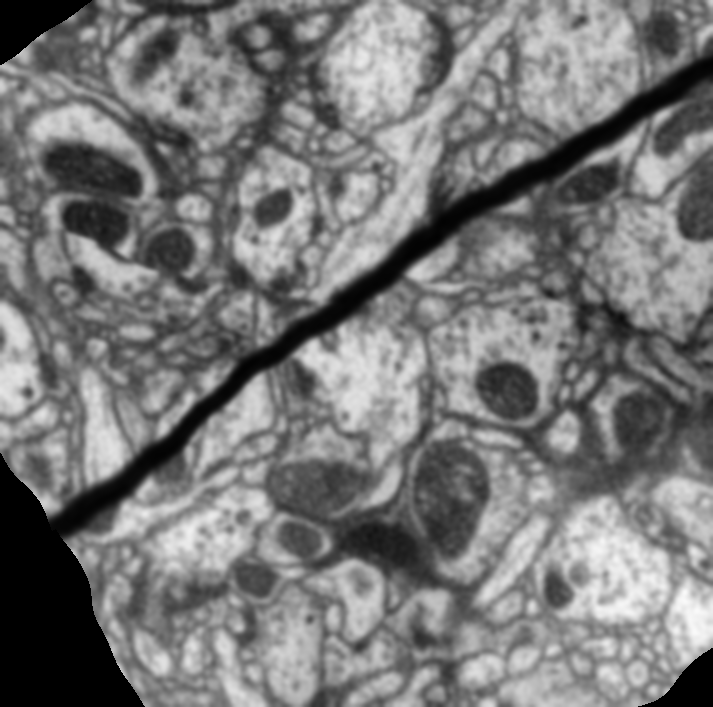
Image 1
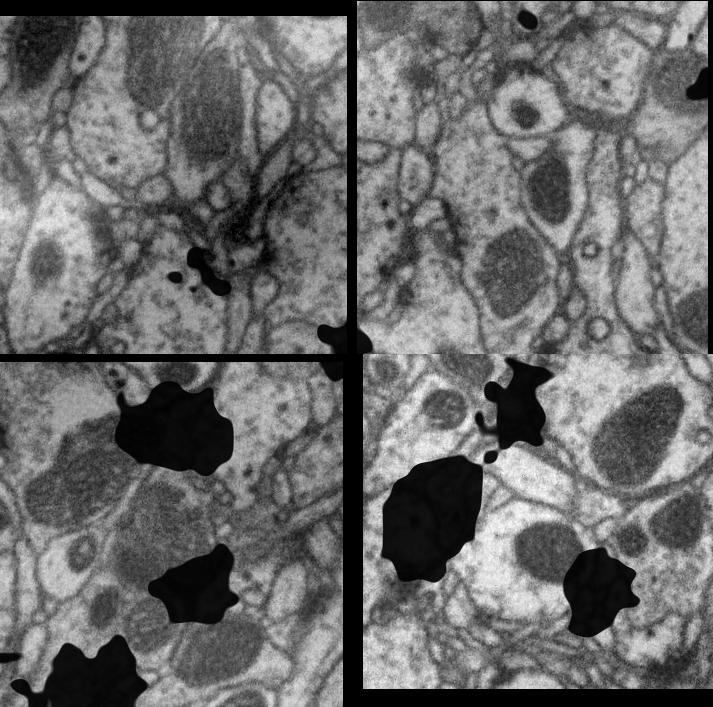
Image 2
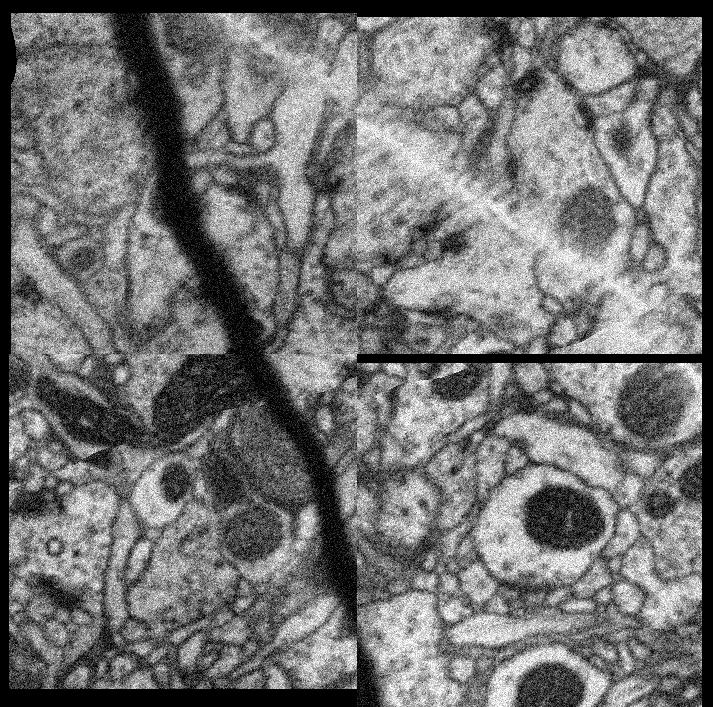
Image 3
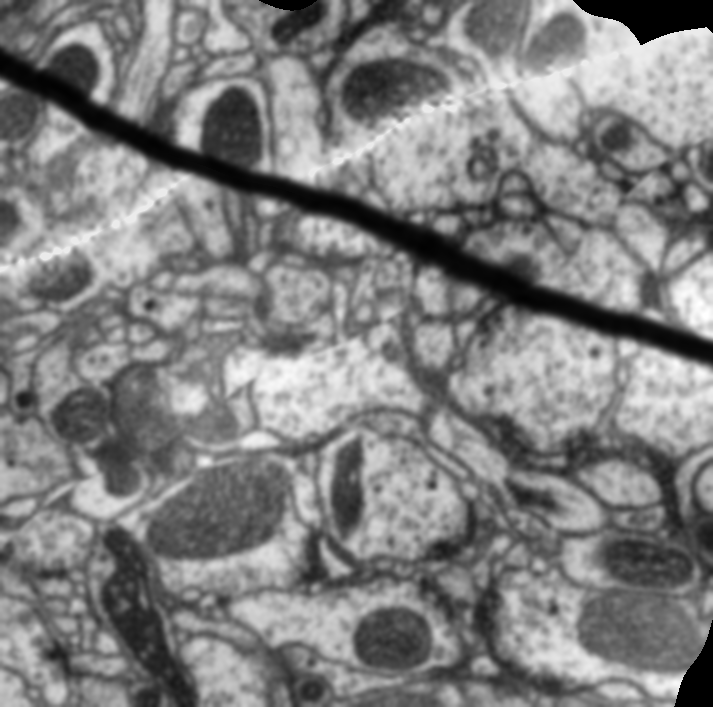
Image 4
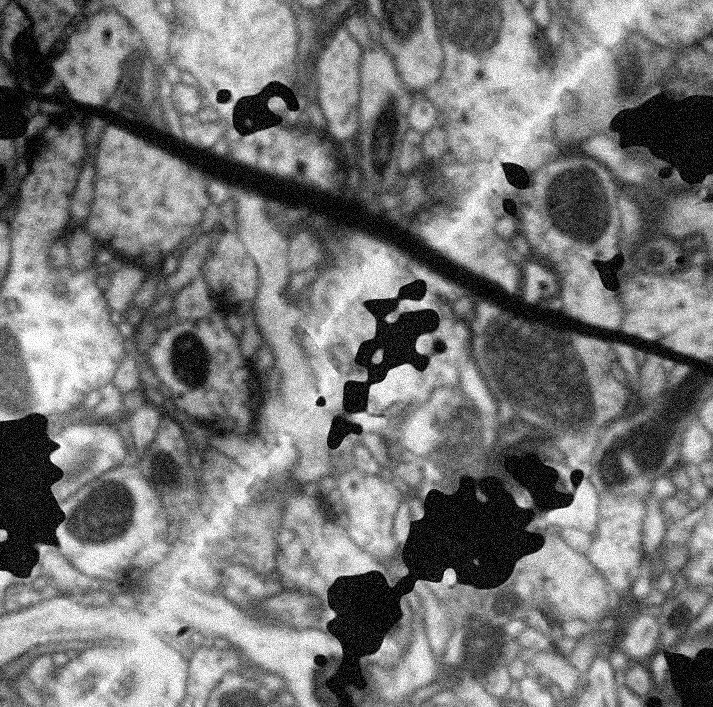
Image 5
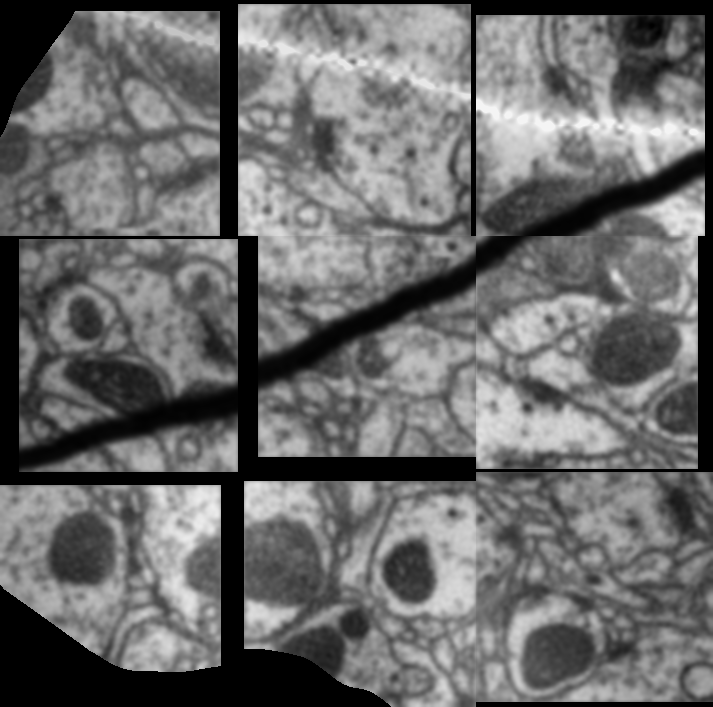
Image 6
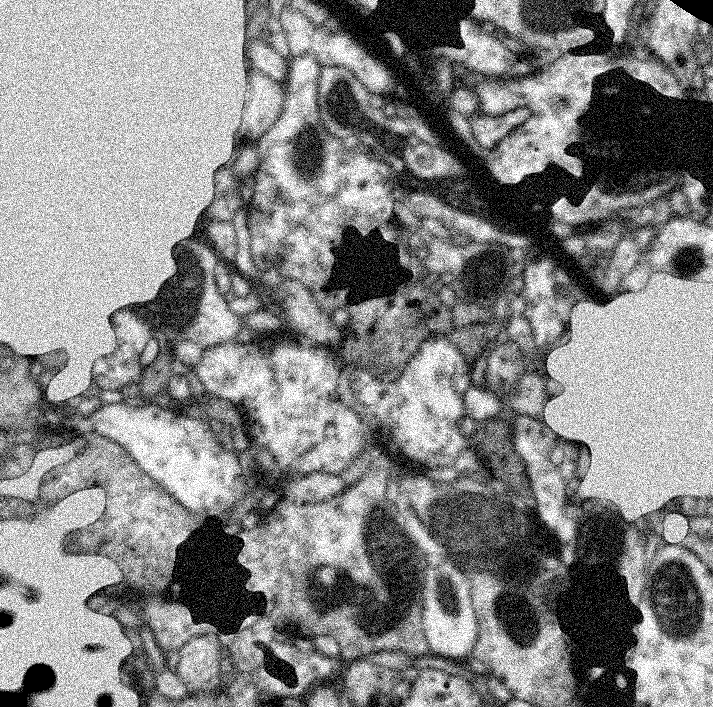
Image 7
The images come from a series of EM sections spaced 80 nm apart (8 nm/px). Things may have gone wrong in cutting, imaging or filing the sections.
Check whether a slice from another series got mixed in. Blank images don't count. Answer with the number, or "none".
none

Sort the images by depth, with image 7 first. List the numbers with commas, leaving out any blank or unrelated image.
7, 6, 2, 3, 4, 5, 1

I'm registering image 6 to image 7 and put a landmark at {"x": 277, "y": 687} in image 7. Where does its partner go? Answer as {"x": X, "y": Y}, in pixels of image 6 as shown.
{"x": 606, "y": 46}

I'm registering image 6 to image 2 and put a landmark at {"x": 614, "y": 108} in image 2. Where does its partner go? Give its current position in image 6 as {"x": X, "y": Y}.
{"x": 25, "y": 391}

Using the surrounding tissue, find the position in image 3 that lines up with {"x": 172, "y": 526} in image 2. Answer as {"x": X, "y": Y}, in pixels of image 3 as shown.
{"x": 274, "y": 438}

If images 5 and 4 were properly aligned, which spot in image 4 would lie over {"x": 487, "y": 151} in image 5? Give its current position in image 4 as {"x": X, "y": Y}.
{"x": 494, "y": 590}

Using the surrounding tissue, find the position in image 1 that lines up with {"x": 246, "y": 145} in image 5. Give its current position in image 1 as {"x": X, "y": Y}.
{"x": 517, "y": 144}

